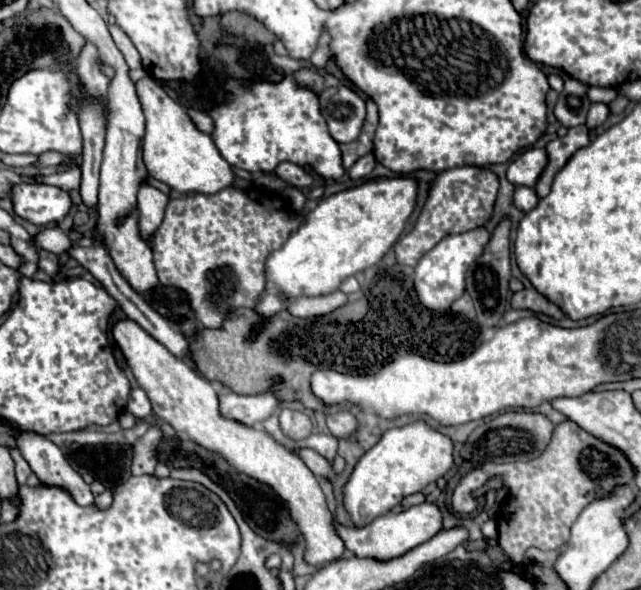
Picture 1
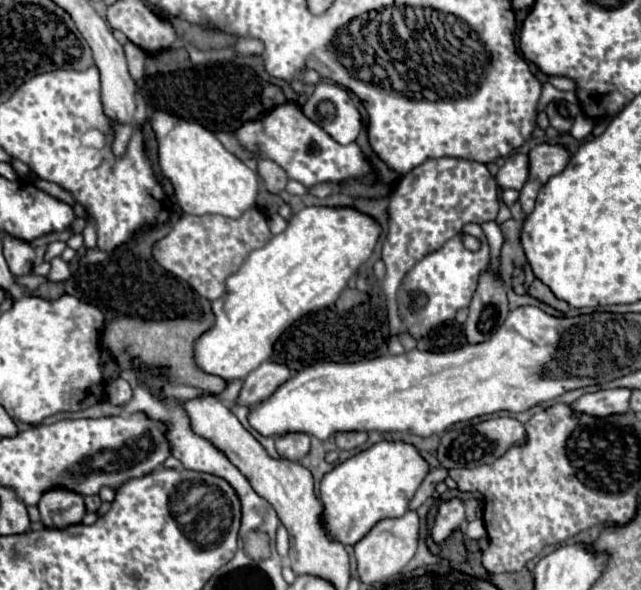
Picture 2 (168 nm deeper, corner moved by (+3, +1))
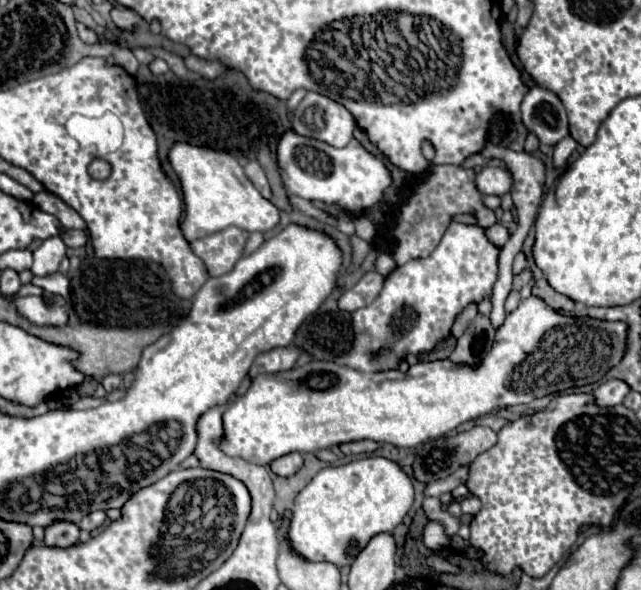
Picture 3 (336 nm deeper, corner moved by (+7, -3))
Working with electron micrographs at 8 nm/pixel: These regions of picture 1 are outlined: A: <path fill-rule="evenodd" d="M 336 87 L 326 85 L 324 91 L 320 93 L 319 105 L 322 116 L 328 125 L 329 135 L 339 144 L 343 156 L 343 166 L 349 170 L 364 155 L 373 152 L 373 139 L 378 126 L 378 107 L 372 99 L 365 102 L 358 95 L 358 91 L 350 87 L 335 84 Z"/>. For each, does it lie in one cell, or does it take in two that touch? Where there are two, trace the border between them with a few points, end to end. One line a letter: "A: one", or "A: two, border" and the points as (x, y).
A: two, border (367, 102), (366, 113), (359, 135), (347, 143)

